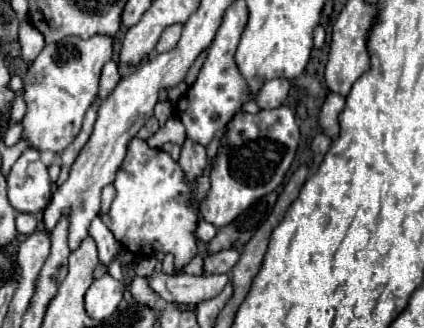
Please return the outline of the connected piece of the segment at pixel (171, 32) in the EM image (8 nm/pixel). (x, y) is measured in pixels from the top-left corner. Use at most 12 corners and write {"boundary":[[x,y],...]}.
{"boundary":[[182,25],[164,29],[156,51],[172,51],[180,39]]}

